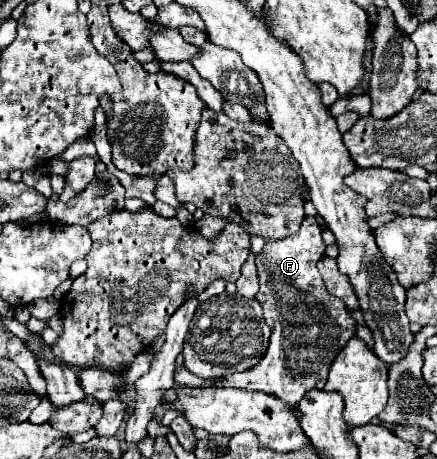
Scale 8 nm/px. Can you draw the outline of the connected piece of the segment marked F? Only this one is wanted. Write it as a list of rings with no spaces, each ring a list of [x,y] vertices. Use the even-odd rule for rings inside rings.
[[[304,217],[298,233],[284,239],[268,241],[256,257],[260,291],[256,299],[264,309],[264,321],[272,327],[270,347],[256,369],[248,373],[232,373],[224,377],[220,387],[238,387],[248,391],[264,391],[280,397],[288,405],[298,405],[312,391],[322,389],[328,369],[336,353],[356,335],[354,319],[344,301],[332,297],[318,273],[318,259],[324,255],[324,241],[316,217]]]

